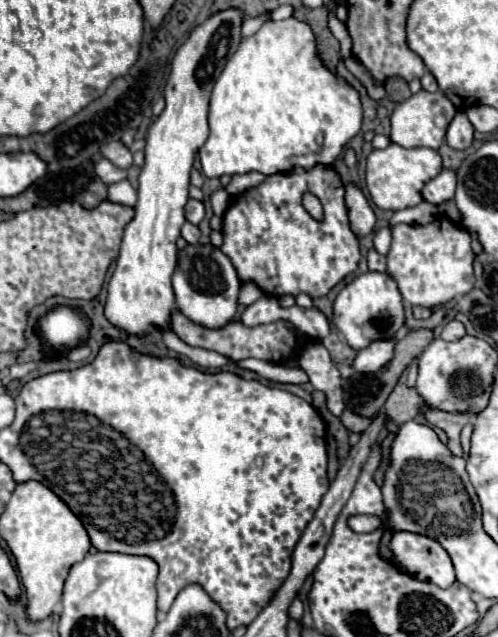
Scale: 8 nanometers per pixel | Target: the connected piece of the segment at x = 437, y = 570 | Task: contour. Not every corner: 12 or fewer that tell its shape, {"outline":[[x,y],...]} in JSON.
{"outline":[[396,531],[390,549],[418,579],[456,581],[450,555],[426,535]]}

